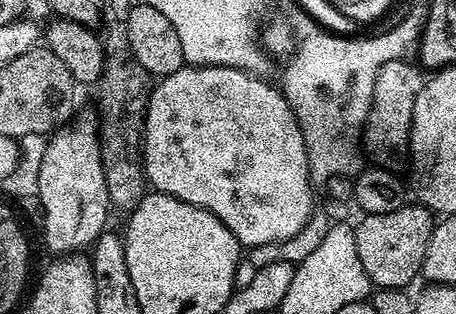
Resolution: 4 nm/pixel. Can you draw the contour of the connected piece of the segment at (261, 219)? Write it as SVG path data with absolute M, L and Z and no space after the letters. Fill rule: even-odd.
M185 64L184 68L159 78L158 84L149 95L148 108L144 118L142 158L143 173L147 184L155 192L177 197L194 207L202 207L206 211L210 211L218 219L222 219L222 223L226 223L226 227L230 227L236 240L244 247L273 245L279 241L290 239L294 235L298 235L298 231L302 231L302 227L306 227L306 223L314 212L314 206L312 206L314 178L308 171L306 143L302 139L300 124L283 92L277 86L275 89L270 82L264 80L268 79L261 79L257 74L247 73L244 69L222 67L221 65Z

